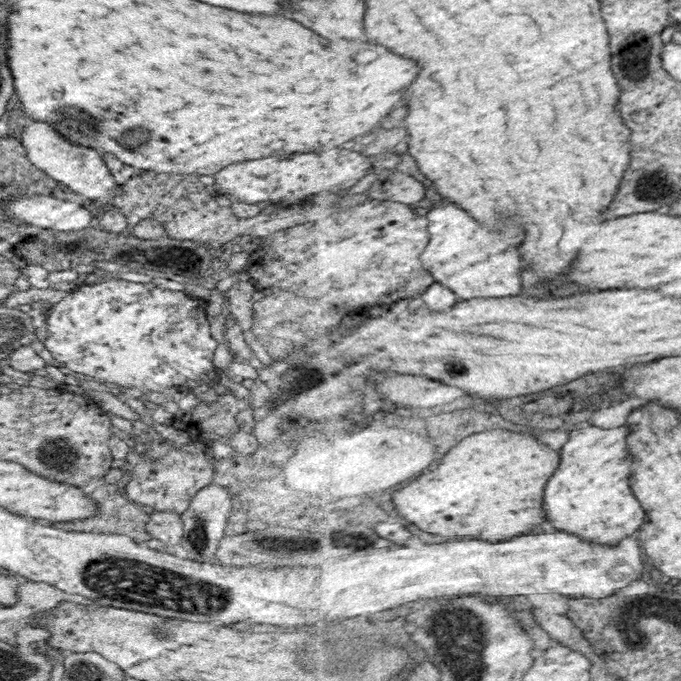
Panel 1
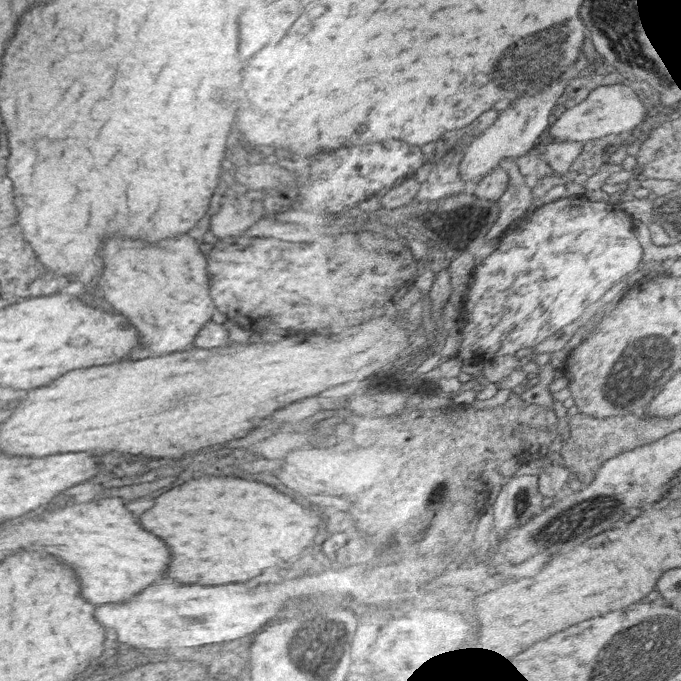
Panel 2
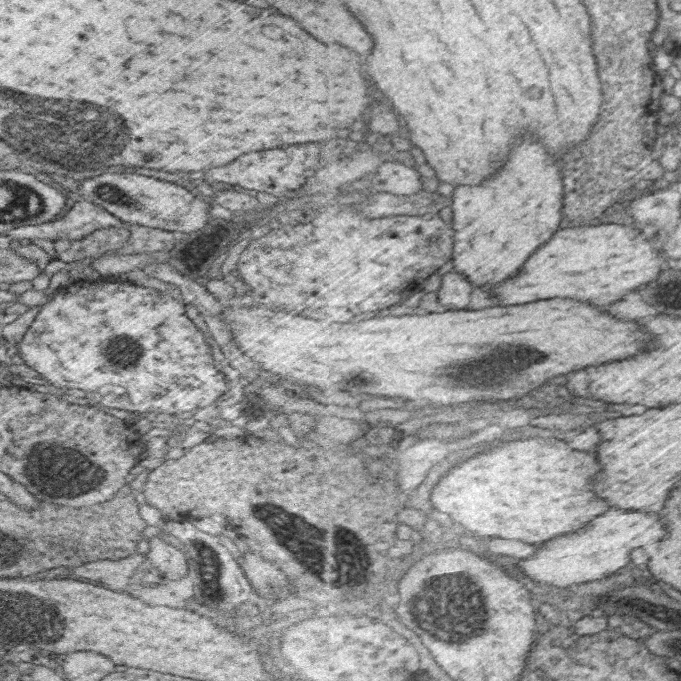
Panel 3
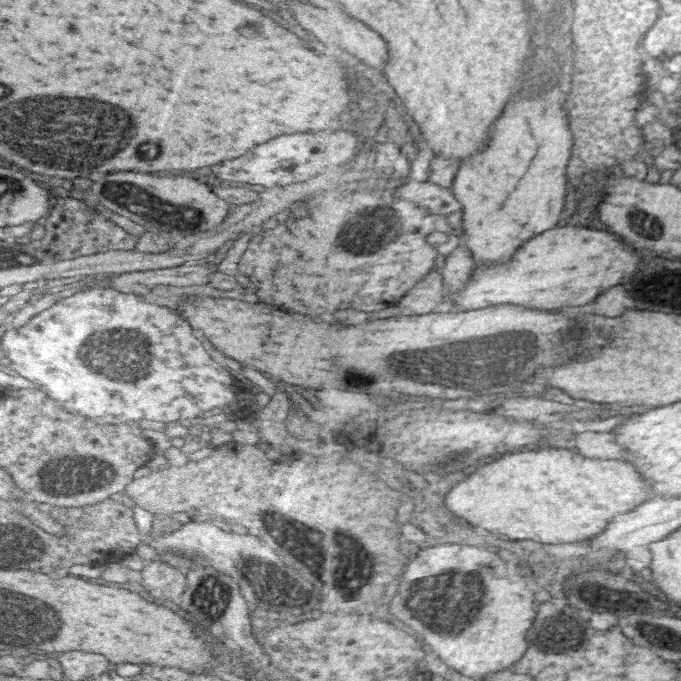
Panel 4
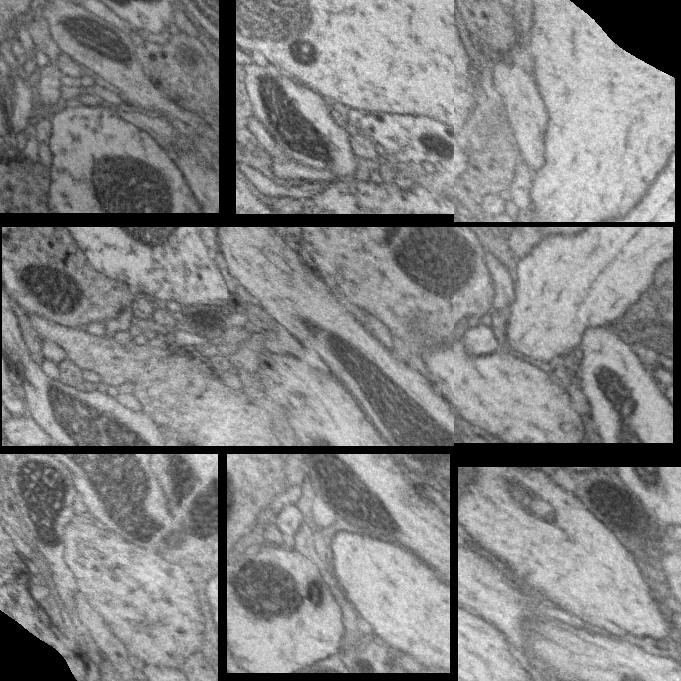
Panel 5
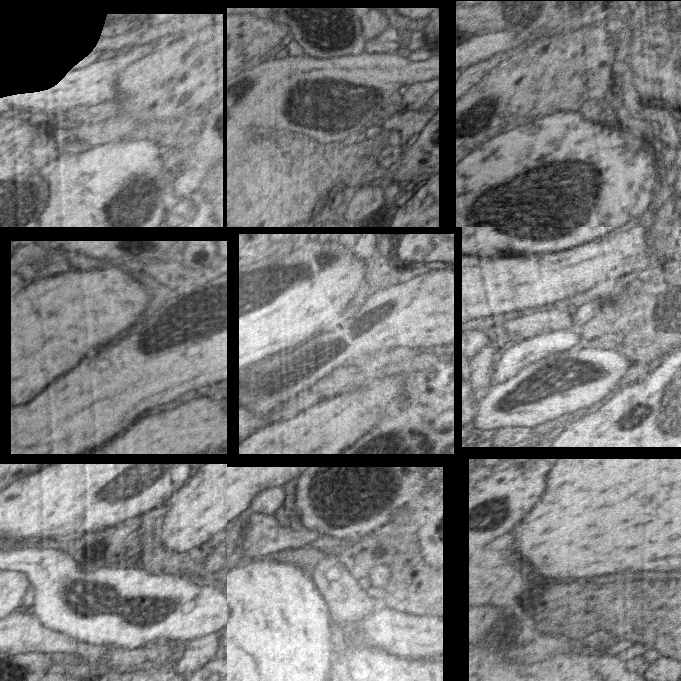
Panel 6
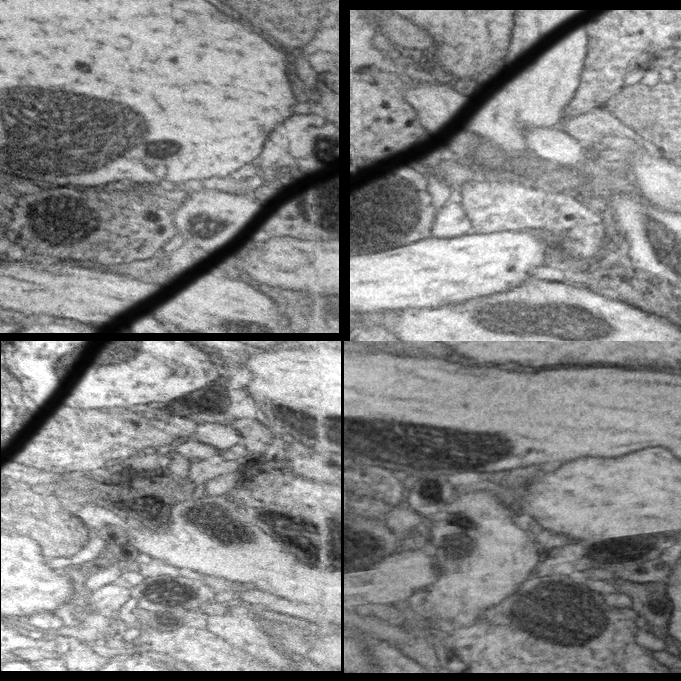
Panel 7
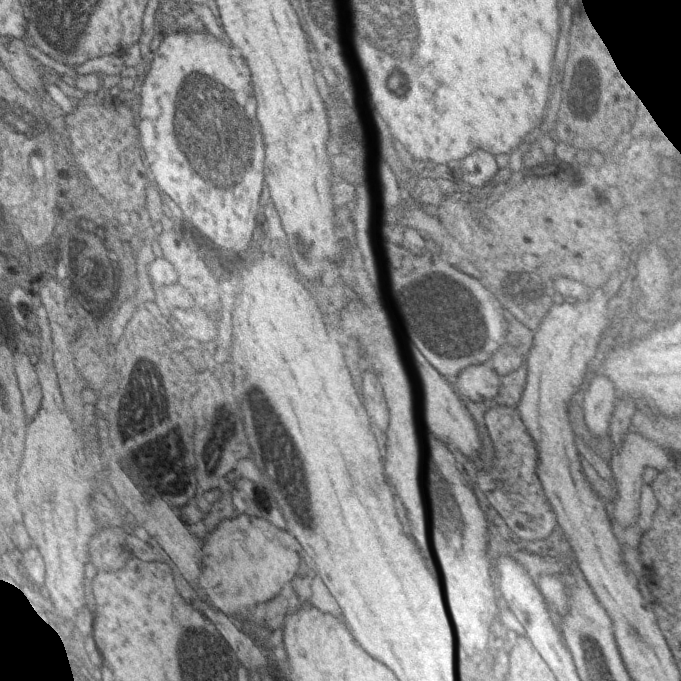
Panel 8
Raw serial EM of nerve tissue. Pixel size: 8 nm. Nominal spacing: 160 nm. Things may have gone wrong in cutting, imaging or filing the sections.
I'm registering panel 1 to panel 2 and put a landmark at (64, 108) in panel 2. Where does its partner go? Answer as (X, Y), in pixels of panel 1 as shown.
(540, 39)

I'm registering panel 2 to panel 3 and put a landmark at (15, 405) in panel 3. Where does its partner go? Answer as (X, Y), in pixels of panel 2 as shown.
(670, 294)

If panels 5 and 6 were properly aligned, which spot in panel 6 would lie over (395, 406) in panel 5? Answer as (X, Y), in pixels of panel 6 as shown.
(277, 378)

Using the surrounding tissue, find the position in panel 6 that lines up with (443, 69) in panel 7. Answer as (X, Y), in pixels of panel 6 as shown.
(400, 666)

